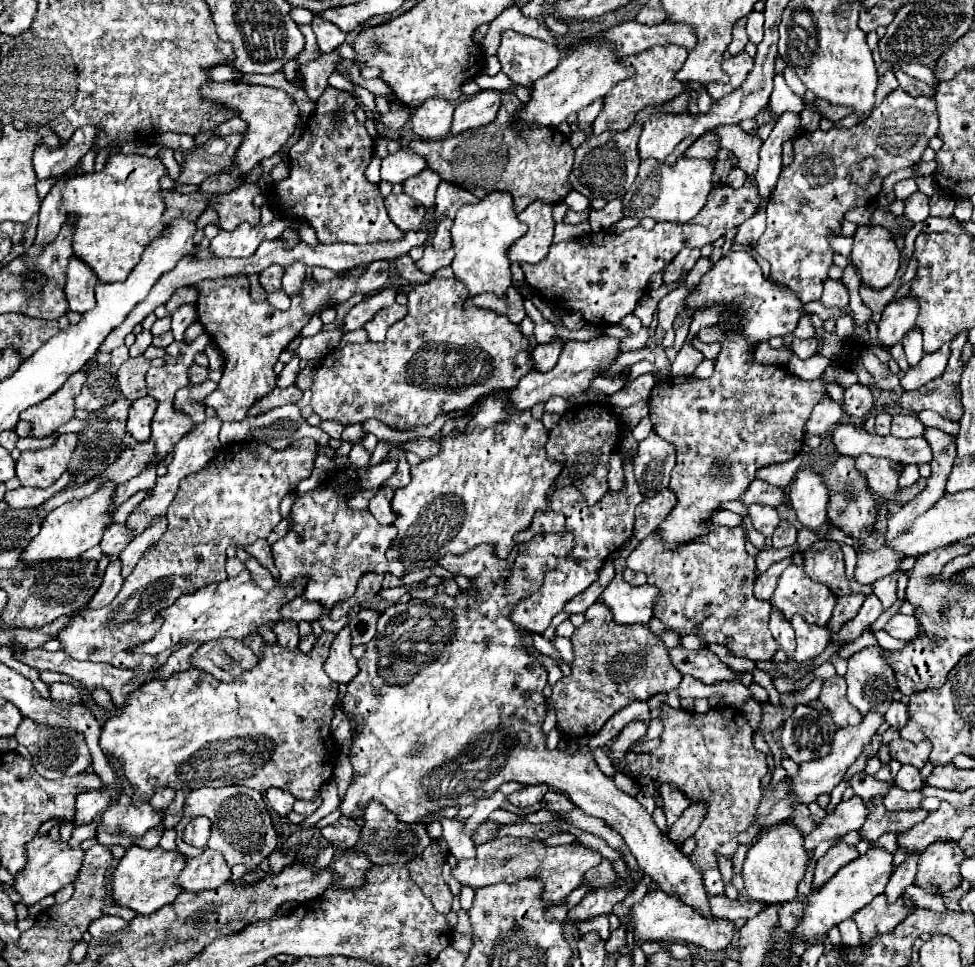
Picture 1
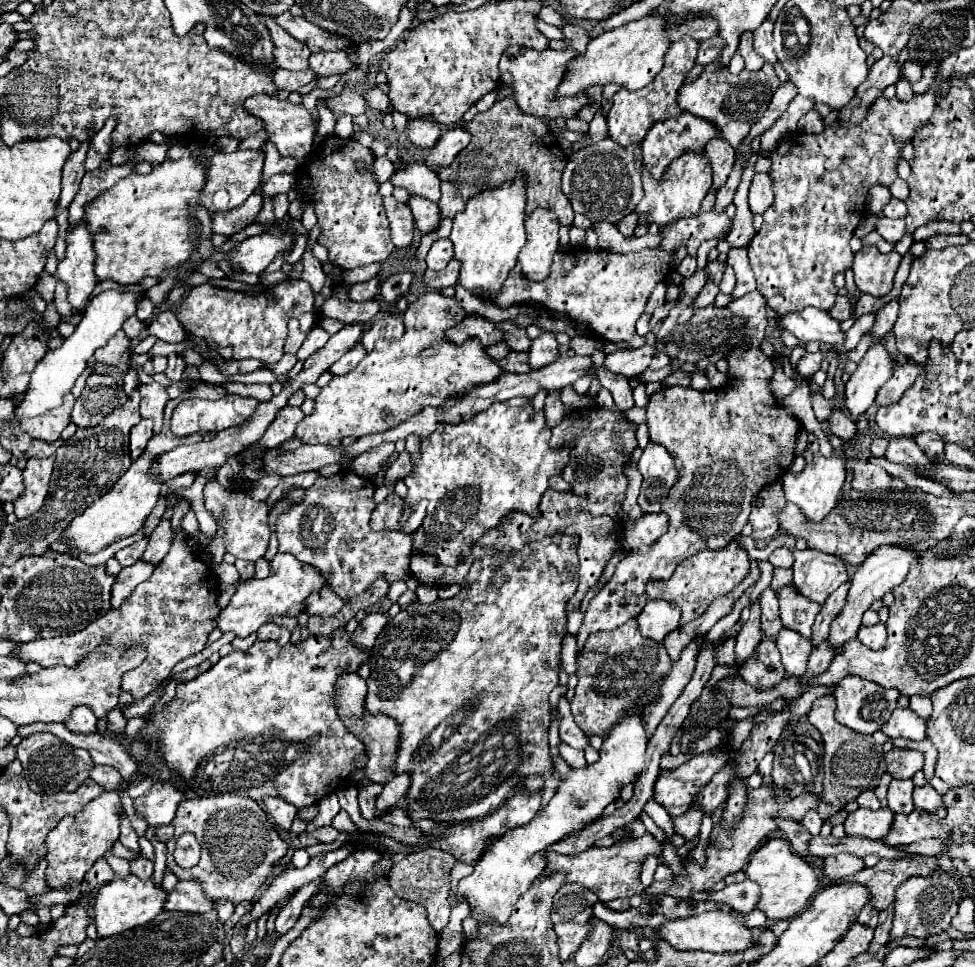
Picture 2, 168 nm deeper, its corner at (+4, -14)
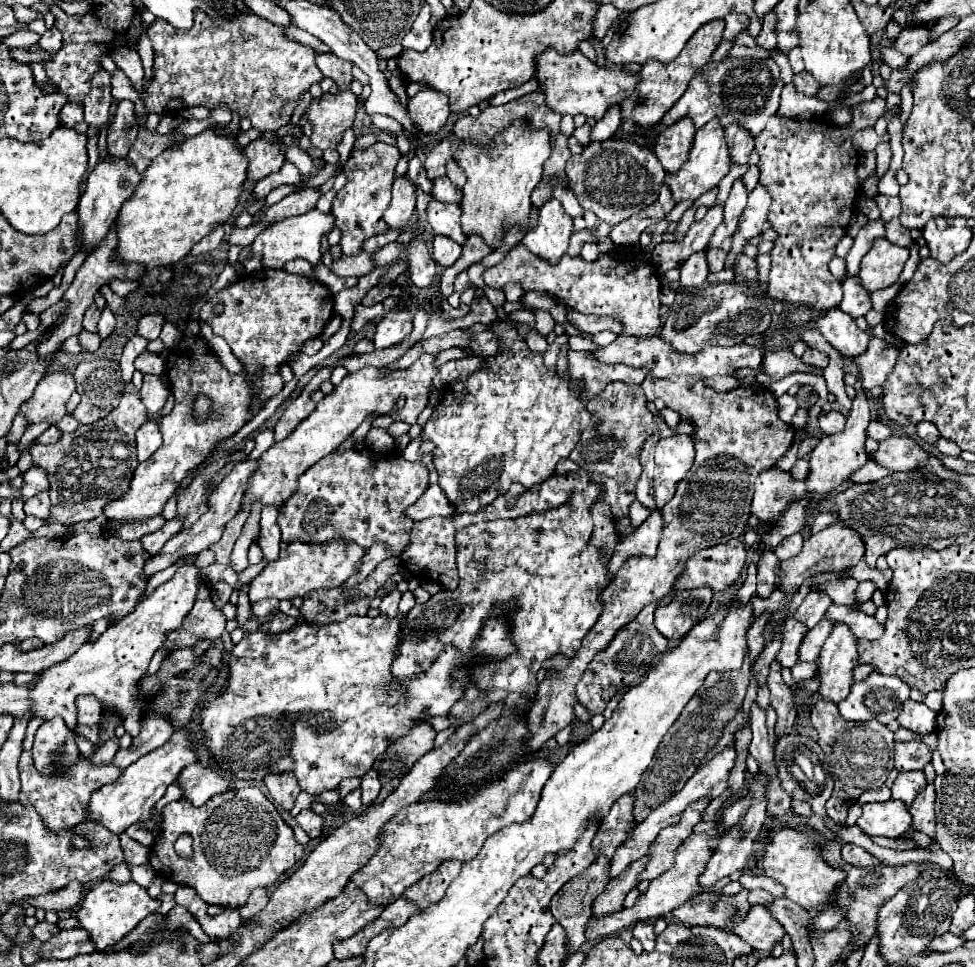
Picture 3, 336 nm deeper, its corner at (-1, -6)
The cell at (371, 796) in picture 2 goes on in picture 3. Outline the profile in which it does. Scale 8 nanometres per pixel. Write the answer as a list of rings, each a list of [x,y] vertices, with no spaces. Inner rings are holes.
[[[369,770],[361,780],[361,792],[363,792],[361,800],[363,800],[363,804],[371,804],[379,796],[379,790],[381,790],[379,778],[377,778],[377,774],[373,770]]]

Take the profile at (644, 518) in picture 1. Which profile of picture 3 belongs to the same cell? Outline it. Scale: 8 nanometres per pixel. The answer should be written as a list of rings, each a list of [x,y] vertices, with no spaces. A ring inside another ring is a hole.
[[[653,510],[651,516],[629,538],[619,542],[615,550],[619,550],[625,558],[639,556],[639,554],[653,558],[655,552],[657,552],[657,544],[659,544],[659,538],[661,538],[663,524],[665,522],[663,522],[661,512]]]

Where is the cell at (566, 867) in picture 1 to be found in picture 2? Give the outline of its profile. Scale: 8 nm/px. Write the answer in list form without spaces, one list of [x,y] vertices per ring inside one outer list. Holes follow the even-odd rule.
[[[644,834],[640,838],[628,842],[616,842],[610,848],[588,848],[586,852],[574,856],[560,856],[556,852],[548,852],[548,868],[544,876],[552,872],[564,872],[566,882],[578,882],[600,896],[600,902],[608,902],[614,898],[632,898],[634,894],[642,894],[644,886],[640,884],[640,870],[648,856],[662,856],[662,842],[658,842],[652,834]]]

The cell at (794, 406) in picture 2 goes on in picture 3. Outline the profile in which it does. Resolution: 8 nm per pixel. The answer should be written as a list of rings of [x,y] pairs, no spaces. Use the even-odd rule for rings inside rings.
[[[785,392],[783,396],[777,398],[777,408],[779,408],[779,418],[783,422],[791,422],[791,416],[795,414],[795,410],[799,408],[797,396],[791,396],[789,392]]]

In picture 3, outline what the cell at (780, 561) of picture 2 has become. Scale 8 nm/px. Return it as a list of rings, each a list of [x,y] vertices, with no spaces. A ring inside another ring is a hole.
[[[791,534],[775,548],[775,554],[777,554],[779,560],[789,560],[789,558],[793,558],[801,552],[801,546],[803,546],[803,536],[801,534]]]

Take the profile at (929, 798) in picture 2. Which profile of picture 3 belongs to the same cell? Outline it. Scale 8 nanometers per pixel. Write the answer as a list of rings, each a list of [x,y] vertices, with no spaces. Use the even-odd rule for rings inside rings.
[[[929,782],[925,790],[915,798],[913,806],[909,806],[909,812],[913,816],[913,826],[927,836],[935,834],[935,786]]]

